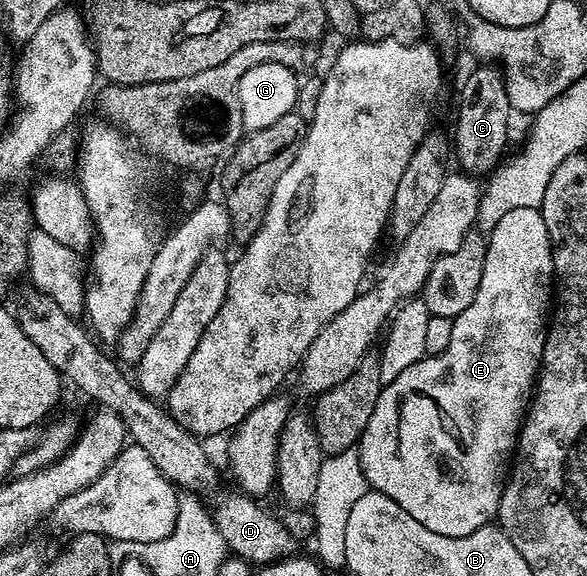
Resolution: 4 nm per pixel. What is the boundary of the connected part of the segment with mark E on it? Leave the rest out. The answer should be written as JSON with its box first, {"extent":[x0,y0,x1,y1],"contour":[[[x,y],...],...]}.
{"extent":[357,208,554,538],"contour":[[[513,208],[513,212],[501,216],[501,220],[497,220],[495,227],[489,231],[485,268],[481,272],[481,284],[477,288],[477,296],[473,296],[473,304],[469,304],[469,308],[465,308],[465,312],[461,312],[453,320],[453,336],[449,340],[449,348],[445,348],[445,352],[440,354],[424,356],[417,364],[405,368],[405,372],[401,372],[397,380],[386,383],[379,394],[377,408],[373,408],[373,416],[369,416],[369,424],[359,438],[357,449],[361,460],[361,472],[365,472],[368,487],[389,496],[389,500],[401,504],[401,508],[405,508],[405,512],[409,512],[413,520],[425,524],[425,528],[429,528],[429,532],[437,532],[437,536],[453,536],[454,538],[469,536],[477,532],[477,528],[490,526],[496,521],[499,501],[503,495],[505,475],[509,470],[509,459],[519,441],[519,428],[523,424],[525,411],[532,397],[533,387],[536,385],[539,367],[543,360],[543,345],[547,339],[549,311],[553,306],[554,272],[551,241],[542,213],[533,208]]]}

